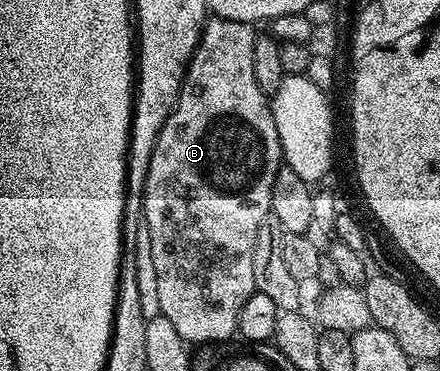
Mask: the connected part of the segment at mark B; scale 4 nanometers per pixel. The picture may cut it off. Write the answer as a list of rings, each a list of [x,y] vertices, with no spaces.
[[[208,17],[203,23],[203,35],[199,37],[199,46],[195,55],[187,64],[187,74],[183,78],[183,87],[179,93],[177,104],[159,130],[153,148],[153,156],[149,160],[149,172],[145,180],[144,204],[145,220],[151,233],[152,256],[154,271],[157,272],[158,299],[160,313],[181,332],[184,342],[188,344],[226,343],[230,334],[238,331],[238,318],[241,310],[256,292],[255,289],[255,245],[261,240],[259,229],[263,221],[268,221],[271,212],[271,193],[273,180],[277,180],[277,172],[284,165],[281,140],[277,136],[277,124],[273,124],[273,112],[269,95],[261,92],[261,84],[257,84],[257,76],[253,76],[253,48],[257,37],[256,27],[250,22],[241,20],[225,20],[224,18]]]

